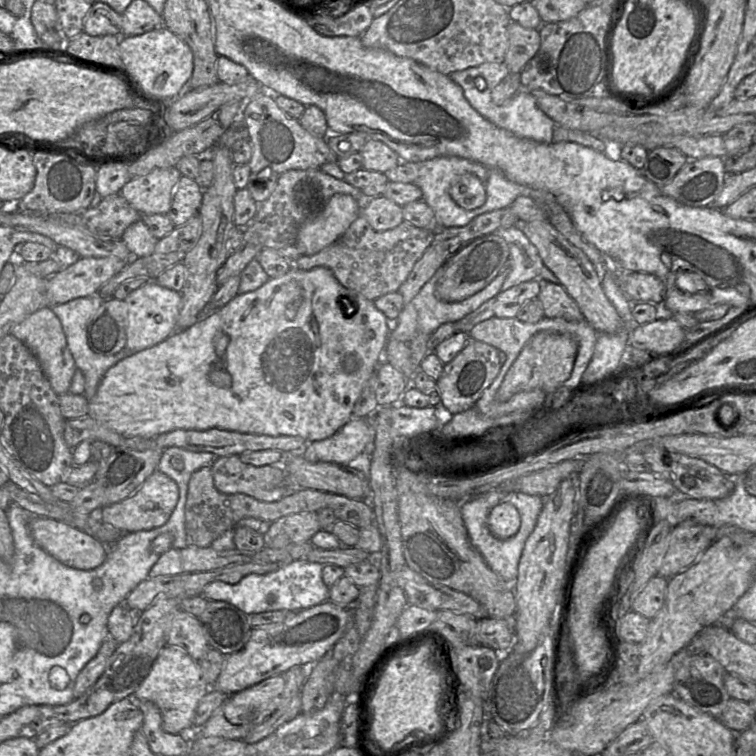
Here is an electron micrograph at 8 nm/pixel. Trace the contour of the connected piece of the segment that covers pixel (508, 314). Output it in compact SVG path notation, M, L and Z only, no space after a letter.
M533 279L500 291L494 304L494 315L499 318L513 318L521 306L540 293L540 280Z

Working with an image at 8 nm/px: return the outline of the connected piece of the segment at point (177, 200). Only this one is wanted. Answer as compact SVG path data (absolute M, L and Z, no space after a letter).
M182 175L174 190L167 216L175 227L186 224L199 212L204 191L194 179Z

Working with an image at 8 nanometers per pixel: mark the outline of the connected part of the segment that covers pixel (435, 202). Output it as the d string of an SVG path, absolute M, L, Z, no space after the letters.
M440 156L415 164L418 174L415 184L422 191L422 200L434 211L440 228L462 227L481 215L480 207L466 210L456 204L449 194L449 189L455 178L466 173L474 174L486 185L490 169L478 162L457 156Z

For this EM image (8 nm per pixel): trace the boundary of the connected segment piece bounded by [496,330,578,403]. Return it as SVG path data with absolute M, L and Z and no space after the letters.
M543 331L533 335L523 347L517 359L508 370L496 393L496 401L504 403L519 392L542 389L553 395L569 377L576 359L578 345L574 337L555 331Z

